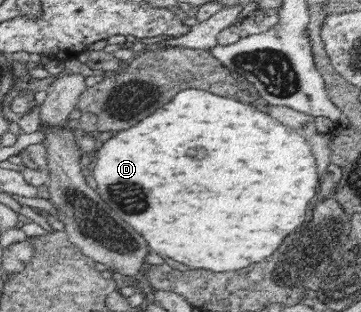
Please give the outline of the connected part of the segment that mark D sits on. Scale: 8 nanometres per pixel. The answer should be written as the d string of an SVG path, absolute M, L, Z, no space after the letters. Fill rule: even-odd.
M201 89L181 90L164 108L156 110L152 116L138 122L134 128L118 132L114 138L104 142L93 155L93 163L87 171L96 180L96 191L100 198L104 199L116 218L122 218L148 242L150 252L155 252L161 258L168 257L180 264L185 264L190 269L202 268L212 272L240 270L268 258L282 244L282 240L306 220L308 204L316 196L316 186L318 186L316 160L312 156L308 142L302 136L298 136L292 128L280 124L278 120L270 118L268 114L256 110L250 104L214 96L213 93Z

